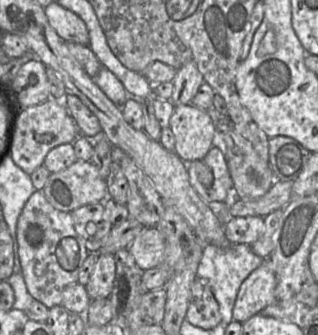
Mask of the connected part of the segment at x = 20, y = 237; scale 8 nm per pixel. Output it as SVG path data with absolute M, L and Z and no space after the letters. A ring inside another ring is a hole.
M36 190L18 218L16 235L21 273L29 294L48 309L61 306L64 289L78 283L80 269L90 254L74 228L71 212L55 209L42 191Z

